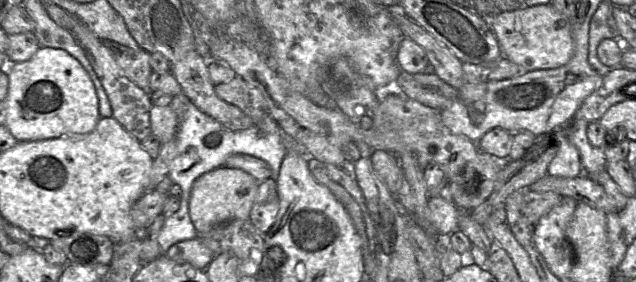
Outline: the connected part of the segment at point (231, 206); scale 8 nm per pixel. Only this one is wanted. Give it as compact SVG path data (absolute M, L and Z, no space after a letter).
M226 166L201 175L193 184L189 199L190 218L198 232L208 233L232 220L250 218L259 182L249 173Z

